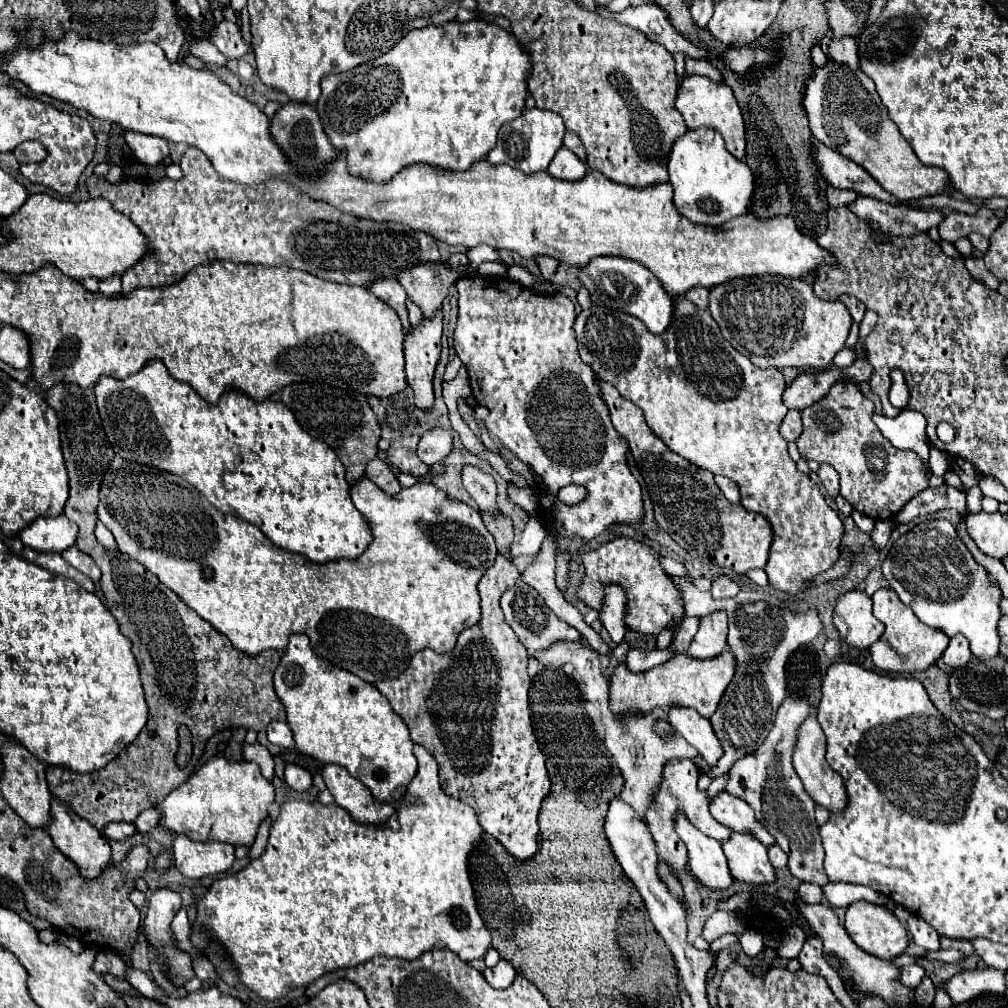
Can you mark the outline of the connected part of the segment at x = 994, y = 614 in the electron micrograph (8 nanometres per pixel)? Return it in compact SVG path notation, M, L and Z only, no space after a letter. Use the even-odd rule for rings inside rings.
M935 520L935 524L911 528L891 546L883 562L883 576L889 588L897 592L901 602L907 604L923 624L943 630L949 638L957 634L965 636L971 654L979 660L991 660L999 654L997 622L1001 618L1001 590L989 582L985 568L973 560L951 522ZM933 576L939 580L937 584L943 582L943 586L917 586L917 582L931 582Z

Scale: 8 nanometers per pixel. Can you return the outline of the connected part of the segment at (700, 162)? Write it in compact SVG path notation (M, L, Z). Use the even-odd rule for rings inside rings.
M713 128L687 130L685 136L677 138L669 154L667 172L673 186L675 208L695 224L721 226L723 222L749 212L755 190L753 172L743 160L737 160L725 150L721 134Z

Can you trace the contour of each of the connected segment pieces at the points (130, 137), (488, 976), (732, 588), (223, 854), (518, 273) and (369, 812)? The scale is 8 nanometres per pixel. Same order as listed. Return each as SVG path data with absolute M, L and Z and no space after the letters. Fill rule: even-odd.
M125 132L123 138L141 164L155 166L155 164L163 162L165 156L169 156L169 146L167 146L165 138L149 136L149 134L137 134L137 132Z
M499 960L499 964L495 968L487 968L483 972L483 976L493 988L509 988L517 974L515 974L515 968L509 962Z
M719 578L713 582L713 600L721 600L721 598L733 598L739 592L739 584L735 584L731 578Z
M183 834L175 836L171 848L173 848L175 868L191 880L227 872L235 860L231 844L193 842L191 838L187 838Z
M509 266L509 278L511 280L515 280L515 282L519 282L521 286L525 286L525 288L531 288L535 282L533 282L533 276L523 268L523 266Z
M327 764L321 772L327 790L333 794L335 804L345 808L361 824L379 824L393 814L391 804L375 802L367 786L357 782L343 766Z

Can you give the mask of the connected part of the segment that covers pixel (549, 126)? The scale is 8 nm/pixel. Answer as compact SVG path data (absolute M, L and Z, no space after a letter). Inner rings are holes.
M525 108L519 118L501 126L497 146L487 154L487 160L491 164L509 164L525 174L547 170L555 152L563 146L563 136L565 136L565 126L559 114L551 110L539 110L539 108L527 110Z

